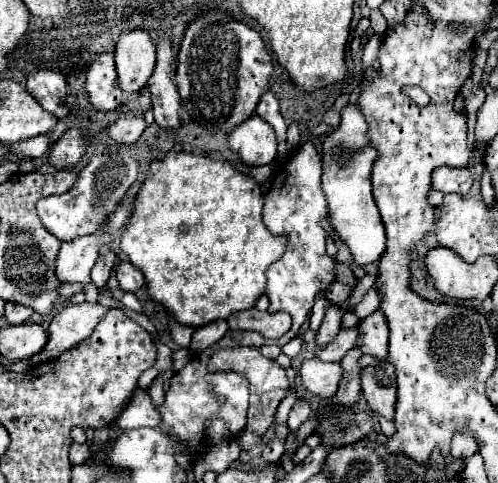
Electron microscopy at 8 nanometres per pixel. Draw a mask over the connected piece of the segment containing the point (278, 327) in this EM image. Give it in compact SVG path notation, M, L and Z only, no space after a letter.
M245 309L239 311L235 315L231 315L229 319L229 327L235 329L253 329L257 333L261 333L267 339L279 339L281 335L285 335L291 329L291 315L289 313L269 313L269 311L259 311L259 309Z

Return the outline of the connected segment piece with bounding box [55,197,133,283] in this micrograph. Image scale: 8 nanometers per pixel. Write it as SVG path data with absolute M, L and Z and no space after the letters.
M125 197L119 203L117 213L109 219L109 225L103 231L91 237L77 237L75 241L67 241L61 245L57 261L55 261L55 275L63 283L89 283L89 271L99 257L99 249L111 247L111 243L121 235L127 219L133 213L133 203Z

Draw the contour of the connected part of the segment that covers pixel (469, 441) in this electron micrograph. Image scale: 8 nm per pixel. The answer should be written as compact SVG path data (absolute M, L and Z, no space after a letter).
M455 435L451 439L451 457L453 459L467 459L479 451L477 441L471 435Z

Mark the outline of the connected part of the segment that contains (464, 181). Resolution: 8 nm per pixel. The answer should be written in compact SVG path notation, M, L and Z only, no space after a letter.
M439 167L431 173L431 187L441 193L467 195L473 185L473 175L469 169L457 167Z

